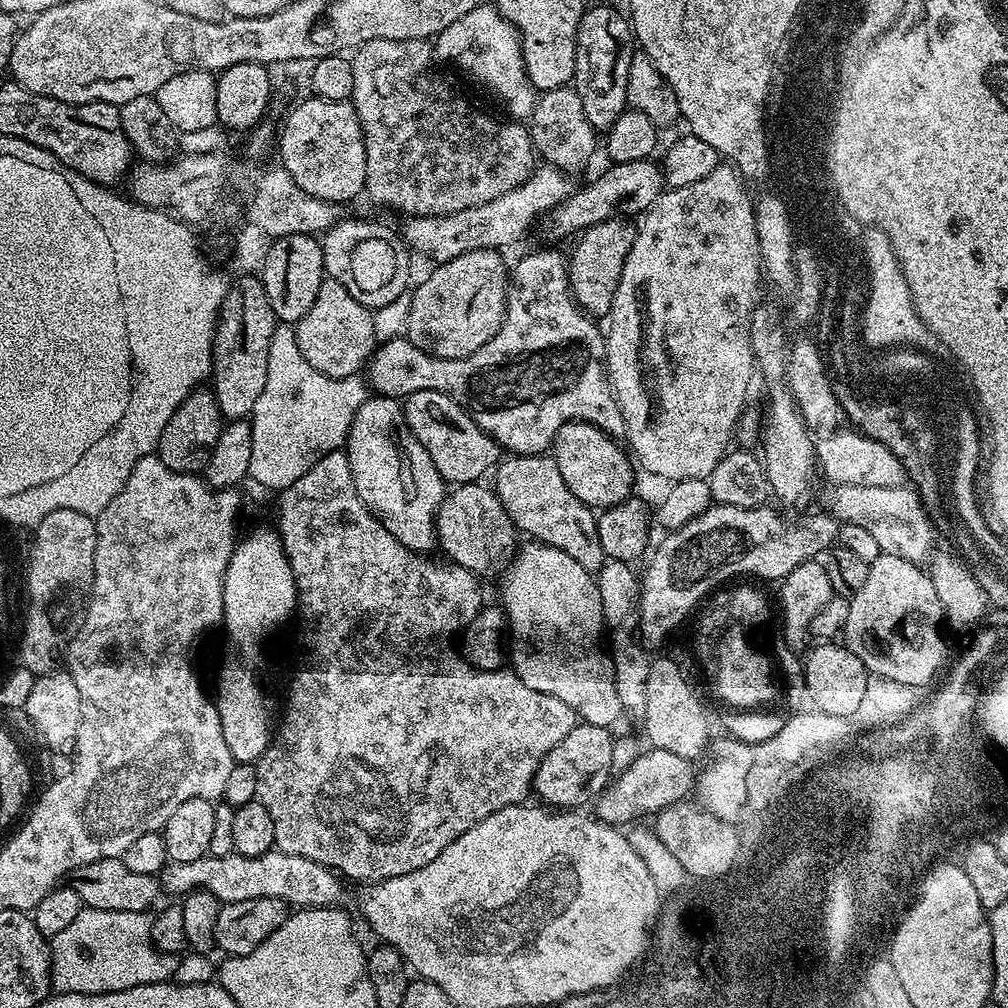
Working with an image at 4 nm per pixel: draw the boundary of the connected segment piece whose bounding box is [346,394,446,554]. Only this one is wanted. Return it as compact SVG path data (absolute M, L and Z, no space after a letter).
M369 395L363 406L354 414L352 425L348 431L346 441L346 453L348 455L348 466L350 474L354 480L356 493L365 508L386 526L386 530L396 533L398 542L406 546L411 552L421 554L431 553L431 548L437 547L436 542L436 511L440 509L441 502L446 495L446 482L438 474L438 470L432 462L430 456L426 454L423 447L415 445L412 452L412 472L408 469L408 464L404 461L404 456L400 453L400 448L396 445L396 435L402 432L402 404L395 396Z

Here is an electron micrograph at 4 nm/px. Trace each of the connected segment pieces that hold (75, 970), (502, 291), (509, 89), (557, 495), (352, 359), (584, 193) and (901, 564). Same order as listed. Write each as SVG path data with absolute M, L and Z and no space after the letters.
M84 906L81 907L78 918L74 918L74 922L70 922L70 926L66 926L66 930L62 930L62 934L51 937L50 943L52 945L52 986L57 993L85 992L91 996L96 996L99 992L117 992L118 990L126 990L143 984L159 984L167 981L174 972L173 957L161 952L152 943L152 920L143 912L119 912L118 910L102 910Z
M492 250L474 251L462 253L445 265L436 264L433 272L417 286L416 292L411 293L407 340L418 346L418 350L429 352L443 360L466 358L474 354L474 350L486 346L486 342L490 342L492 335L500 329L508 302L510 272L507 267L504 269L504 260L500 256L502 255Z
M486 2L482 7L470 10L470 14L462 14L458 22L450 22L450 26L435 37L434 52L441 61L449 60L478 83L485 84L508 107L509 117L531 117L538 101L537 89L529 85L528 75L524 72L519 39L513 29L501 20L500 13L491 3Z
M509 455L499 461L495 469L494 491L502 502L506 514L521 533L533 541L548 544L562 550L588 572L599 573L606 559L599 536L596 533L596 519L593 509L582 503L562 482L562 470L558 470L555 455L538 456Z
M327 278L318 286L318 298L305 316L296 321L296 341L302 358L322 374L335 380L357 375L372 359L378 347L376 321L364 300L355 300L342 282Z
M649 158L611 165L593 184L586 185L581 192L580 189L573 191L564 203L550 212L553 234L575 237L604 220L615 220L617 216L633 218L636 214L643 215L655 204L657 198L663 195L666 186L661 167L653 162L654 160Z
M881 554L868 565L866 584L851 597L842 636L869 673L906 687L924 688L950 656L940 637L940 624L938 593L929 573L906 558Z

